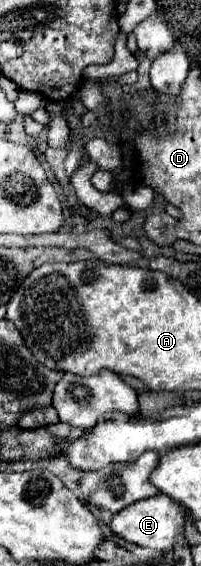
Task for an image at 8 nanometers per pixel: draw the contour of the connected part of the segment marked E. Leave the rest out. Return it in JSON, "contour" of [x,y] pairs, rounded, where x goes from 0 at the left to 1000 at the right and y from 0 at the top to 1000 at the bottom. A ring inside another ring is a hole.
{"contour":[[[821,873],[751,876],[731,883],[692,883],[652,890],[652,898],[612,898],[612,905],[562,908],[542,933],[572,947],[662,958],[711,968],[761,968],[761,972],[811,972],[871,958],[871,947],[910,936],[910,898],[851,883]]]}

